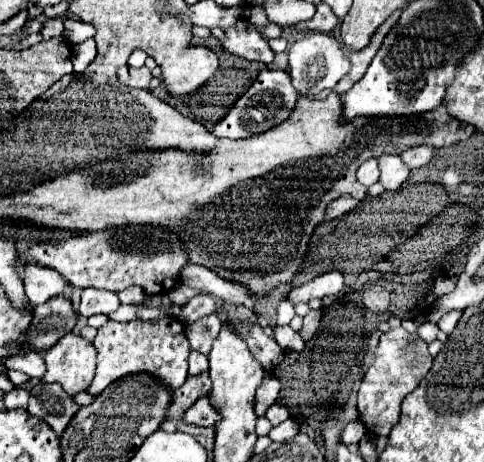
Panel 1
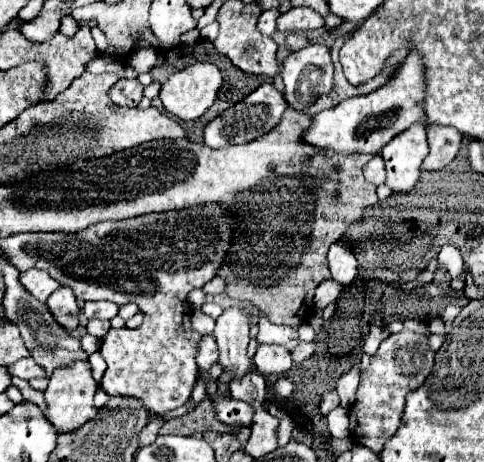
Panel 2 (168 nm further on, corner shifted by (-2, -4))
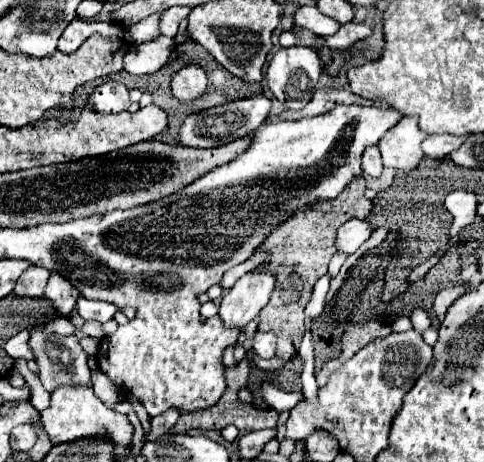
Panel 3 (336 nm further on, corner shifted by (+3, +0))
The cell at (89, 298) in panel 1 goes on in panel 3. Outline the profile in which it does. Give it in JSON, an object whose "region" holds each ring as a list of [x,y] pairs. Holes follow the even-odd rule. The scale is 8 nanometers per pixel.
{"region":[[[79,298],[77,300],[77,312],[83,320],[99,320],[99,322],[107,322],[115,316],[117,306],[109,304],[109,302],[99,302],[99,300],[87,300],[87,298]]]}

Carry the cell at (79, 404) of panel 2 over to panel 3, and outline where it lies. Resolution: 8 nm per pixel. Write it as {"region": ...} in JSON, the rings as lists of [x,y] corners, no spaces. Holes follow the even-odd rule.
{"region":[[[65,386],[51,392],[51,404],[47,410],[41,412],[41,422],[45,432],[49,434],[53,444],[87,438],[87,436],[103,436],[107,434],[117,446],[127,446],[131,442],[133,426],[129,424],[127,416],[121,416],[115,410],[109,410],[95,394],[93,388],[81,388],[81,386]]]}

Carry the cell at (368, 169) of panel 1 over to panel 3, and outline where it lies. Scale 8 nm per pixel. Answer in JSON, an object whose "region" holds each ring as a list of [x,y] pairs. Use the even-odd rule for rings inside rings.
{"region":[[[373,146],[373,148],[367,148],[363,152],[363,174],[367,176],[373,176],[373,178],[379,178],[381,172],[383,172],[383,164],[381,164],[381,156],[379,156],[379,148]]]}

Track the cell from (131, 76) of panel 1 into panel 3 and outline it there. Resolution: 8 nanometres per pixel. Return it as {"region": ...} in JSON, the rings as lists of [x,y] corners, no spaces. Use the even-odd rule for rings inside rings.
{"region":[[[109,80],[103,82],[95,88],[93,96],[91,96],[95,108],[99,112],[105,114],[113,114],[113,112],[123,112],[129,108],[131,100],[129,100],[129,88],[117,80]]]}

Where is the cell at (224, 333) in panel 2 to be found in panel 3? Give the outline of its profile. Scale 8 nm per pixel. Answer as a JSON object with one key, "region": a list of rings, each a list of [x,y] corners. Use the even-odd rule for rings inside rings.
{"region":[[[273,272],[245,274],[225,296],[219,306],[219,316],[229,330],[243,330],[259,310],[269,302],[275,286]]]}

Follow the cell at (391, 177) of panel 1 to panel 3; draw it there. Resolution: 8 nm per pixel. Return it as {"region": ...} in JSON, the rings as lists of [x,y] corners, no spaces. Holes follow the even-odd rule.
{"region":[[[403,116],[381,140],[379,150],[385,168],[395,168],[401,172],[411,172],[417,168],[419,160],[423,158],[421,142],[427,138],[421,132],[415,116]]]}

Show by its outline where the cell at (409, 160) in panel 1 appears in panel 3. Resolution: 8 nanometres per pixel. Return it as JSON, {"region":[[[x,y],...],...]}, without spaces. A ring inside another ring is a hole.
{"region":[[[431,134],[423,142],[423,152],[429,158],[441,160],[449,156],[455,148],[459,148],[465,142],[465,136],[453,136],[453,134]]]}

